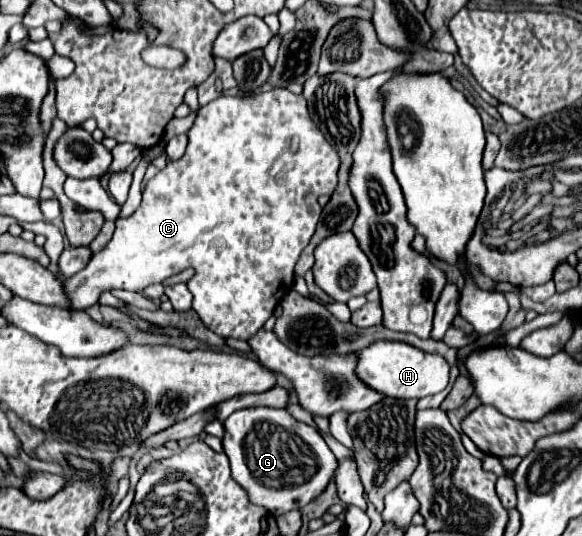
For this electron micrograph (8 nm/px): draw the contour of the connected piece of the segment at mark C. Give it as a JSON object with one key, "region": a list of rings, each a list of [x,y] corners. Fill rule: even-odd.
{"region":[[[275,88],[269,92],[261,92],[253,98],[243,98],[243,96],[219,96],[217,100],[209,102],[207,106],[201,106],[195,118],[193,128],[189,130],[189,146],[187,152],[181,160],[177,162],[169,162],[167,168],[159,170],[151,180],[147,180],[145,190],[143,190],[143,200],[141,206],[135,210],[133,216],[117,220],[117,228],[115,234],[111,238],[111,242],[99,250],[93,252],[87,266],[73,274],[71,278],[63,280],[65,286],[65,294],[69,298],[69,310],[89,310],[93,304],[99,302],[99,296],[103,292],[111,292],[111,290],[129,290],[129,292],[143,292],[149,284],[155,282],[163,282],[167,276],[173,276],[185,268],[193,268],[195,276],[187,282],[189,292],[193,294],[193,310],[199,314],[199,318],[203,320],[203,324],[213,330],[215,334],[227,338],[239,338],[239,340],[247,340],[249,334],[255,334],[255,330],[263,328],[263,324],[267,322],[267,318],[273,314],[273,310],[277,308],[277,304],[281,302],[281,298],[293,288],[293,268],[295,262],[299,258],[299,254],[303,252],[303,248],[309,244],[319,214],[321,214],[321,206],[317,202],[317,198],[321,194],[333,194],[335,186],[337,186],[337,170],[339,170],[339,158],[335,148],[325,140],[323,132],[313,124],[313,120],[309,118],[307,112],[307,102],[303,96],[297,96],[293,92],[289,92],[287,88]]]}

